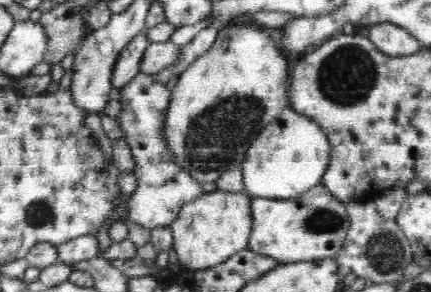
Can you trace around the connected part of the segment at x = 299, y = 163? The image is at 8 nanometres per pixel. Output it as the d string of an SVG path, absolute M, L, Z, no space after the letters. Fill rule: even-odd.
M289 107L281 112L279 118L269 123L248 148L245 159L240 164L243 171L243 190L252 198L283 200L298 198L305 191L321 184L330 163L330 149L331 145L325 131L315 121L295 113Z

